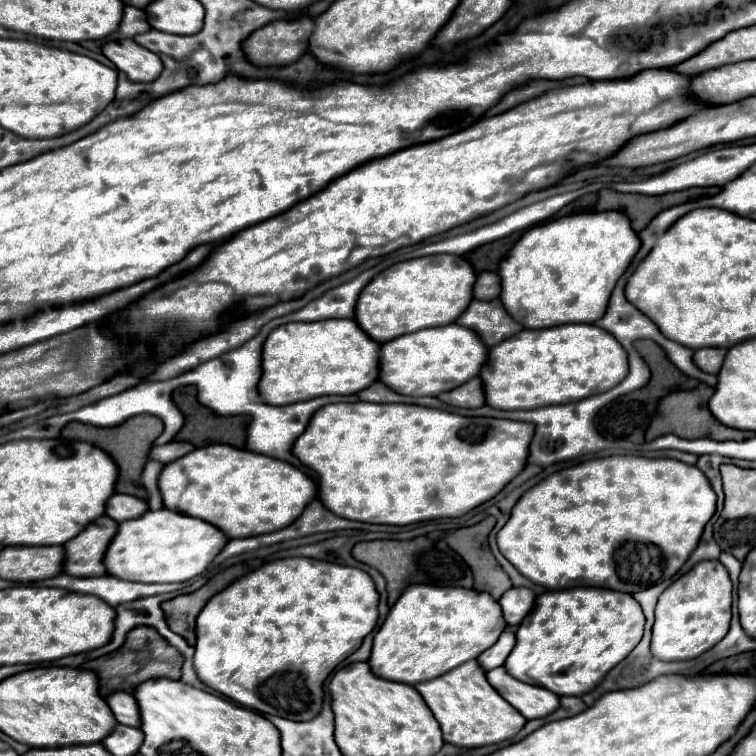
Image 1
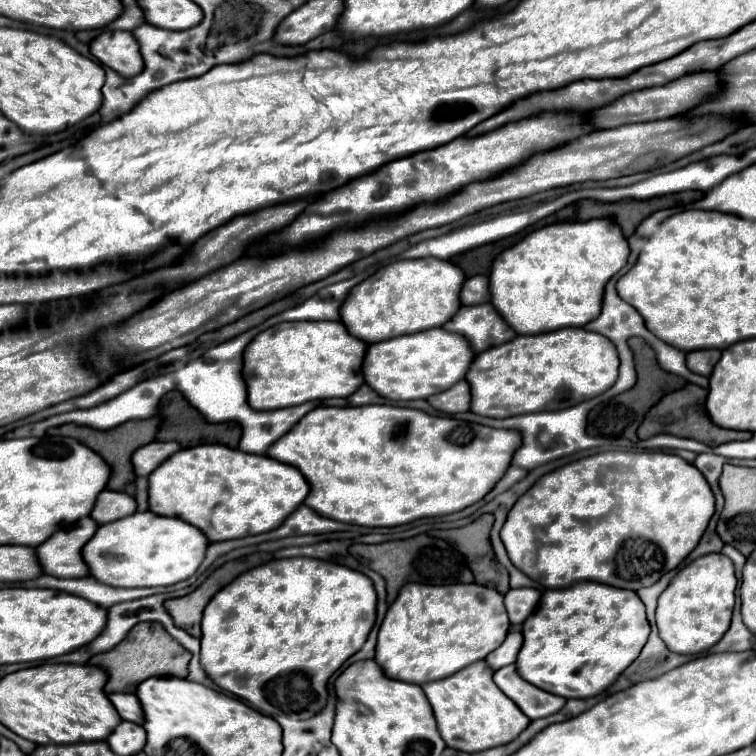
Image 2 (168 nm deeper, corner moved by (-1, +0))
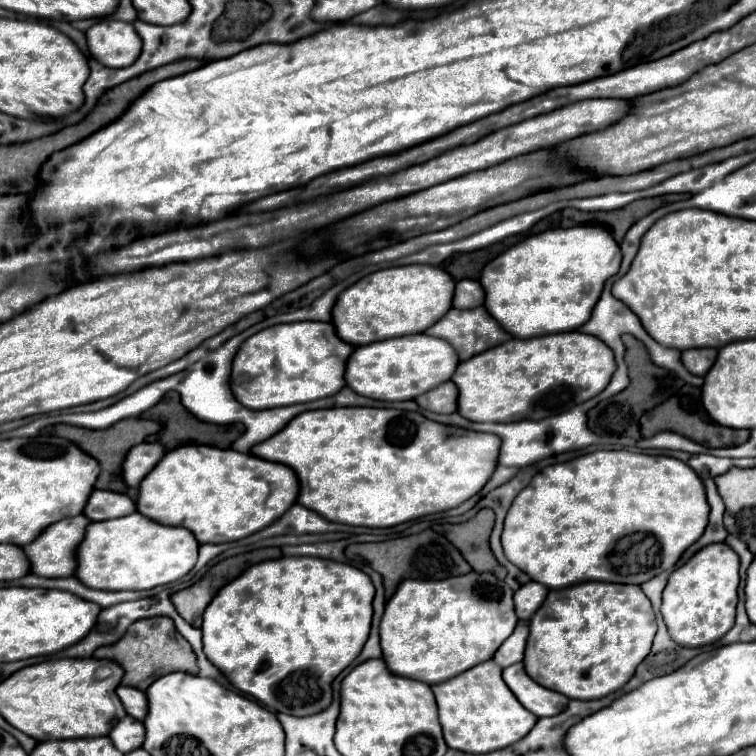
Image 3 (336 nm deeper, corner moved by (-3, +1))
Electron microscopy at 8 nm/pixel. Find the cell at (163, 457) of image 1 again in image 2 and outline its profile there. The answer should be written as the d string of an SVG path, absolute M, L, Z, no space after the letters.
M150 442L142 448L138 448L132 454L132 466L136 476L148 476L152 470L156 470L166 458L170 458L176 450L180 450L178 442Z

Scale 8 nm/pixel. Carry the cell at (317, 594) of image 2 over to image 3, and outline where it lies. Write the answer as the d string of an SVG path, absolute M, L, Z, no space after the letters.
M280 557L280 559L272 559L272 561L262 561L256 563L252 567L248 567L240 577L236 577L234 581L230 581L228 585L224 585L216 597L212 599L212 603L206 607L204 611L204 623L202 623L202 641L204 641L204 653L210 659L212 665L216 665L228 679L230 683L252 695L254 699L258 699L260 703L264 703L268 709L274 709L278 713L288 713L288 715L296 715L296 717L306 717L306 715L314 715L320 713L322 709L326 709L332 701L332 681L360 655L364 643L368 641L368 633L370 633L370 621L372 621L372 599L374 599L374 585L370 581L370 577L346 563L338 563L338 561L330 561L330 559L320 559L320 557Z

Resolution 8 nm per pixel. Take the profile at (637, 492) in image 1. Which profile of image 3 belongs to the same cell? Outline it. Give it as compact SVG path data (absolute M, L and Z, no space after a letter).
M600 449L568 463L544 467L514 499L502 531L506 557L532 581L552 589L564 589L584 581L608 581L642 585L662 571L670 571L680 555L700 539L708 525L710 505L704 483L688 463L632 451Z

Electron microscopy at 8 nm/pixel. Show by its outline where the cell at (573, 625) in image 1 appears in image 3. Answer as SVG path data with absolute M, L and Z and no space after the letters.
M588 581L566 589L550 589L546 601L530 619L524 669L538 685L546 685L546 689L554 689L570 699L602 699L628 683L638 663L650 653L654 635L654 611L640 587Z

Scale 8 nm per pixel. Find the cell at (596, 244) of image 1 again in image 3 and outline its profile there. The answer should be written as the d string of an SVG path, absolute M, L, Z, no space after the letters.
M578 225L570 229L550 229L510 247L482 269L480 283L486 291L484 305L490 311L490 315L516 339L574 331L590 319L606 279L620 271L620 261L622 261L620 245L602 227Z

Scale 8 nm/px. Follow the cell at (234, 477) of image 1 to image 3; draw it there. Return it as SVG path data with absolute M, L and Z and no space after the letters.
M182 445L168 451L162 461L142 479L136 501L138 513L160 521L164 525L180 525L194 533L200 543L228 543L248 537L286 513L298 497L298 477L288 465L260 459L252 453L238 453L234 449L220 449L210 445Z

